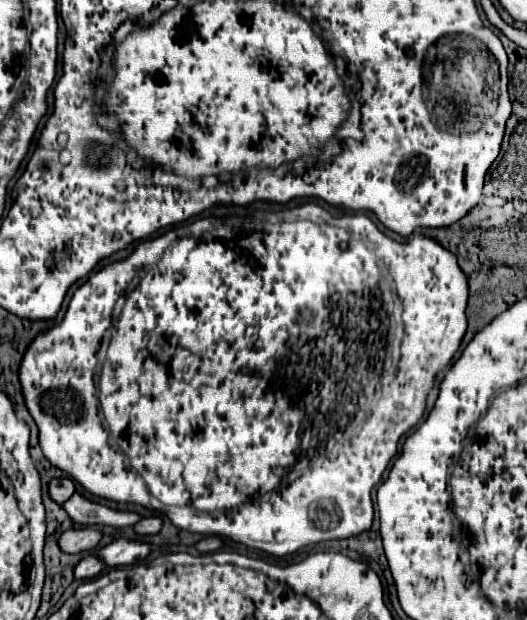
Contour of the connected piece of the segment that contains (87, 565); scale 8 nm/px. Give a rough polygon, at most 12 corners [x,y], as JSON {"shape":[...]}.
{"shape":[[86,556],[76,564],[74,578],[88,580],[104,570],[96,556]]}

